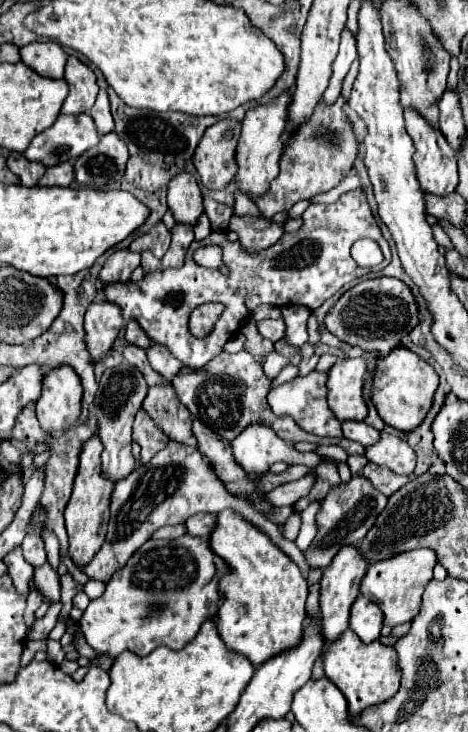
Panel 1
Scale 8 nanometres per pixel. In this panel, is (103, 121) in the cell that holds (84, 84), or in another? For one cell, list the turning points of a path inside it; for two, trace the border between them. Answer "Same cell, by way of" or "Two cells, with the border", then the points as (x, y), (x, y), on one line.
Two cells, with the border (89, 113), (91, 111), (91, 108), (94, 106), (94, 103), (96, 102), (96, 97), (98, 96), (99, 90), (101, 88)

